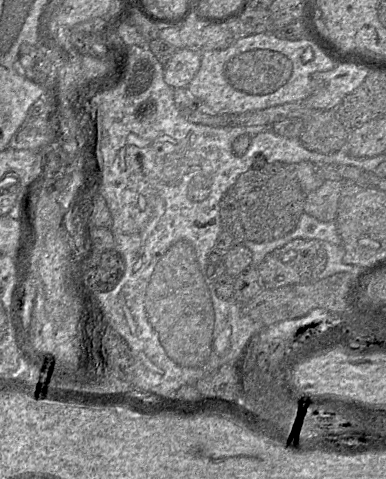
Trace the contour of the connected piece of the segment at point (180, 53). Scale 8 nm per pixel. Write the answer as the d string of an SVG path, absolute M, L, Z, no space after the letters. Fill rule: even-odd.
M188 48L177 49L164 66L164 80L172 88L186 88L200 68L201 53Z

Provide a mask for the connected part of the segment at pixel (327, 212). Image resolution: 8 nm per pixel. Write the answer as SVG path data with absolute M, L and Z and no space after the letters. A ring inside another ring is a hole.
M325 180L316 190L307 193L304 212L322 222L335 221L343 182Z

